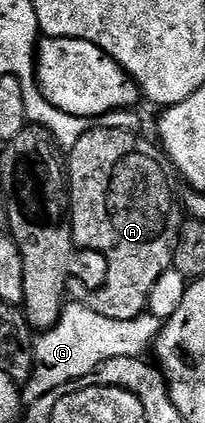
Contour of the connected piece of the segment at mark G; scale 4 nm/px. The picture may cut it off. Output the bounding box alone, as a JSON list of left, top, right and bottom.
[20,301,164,405]

